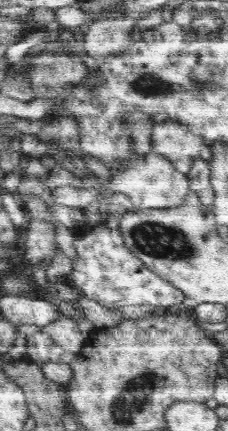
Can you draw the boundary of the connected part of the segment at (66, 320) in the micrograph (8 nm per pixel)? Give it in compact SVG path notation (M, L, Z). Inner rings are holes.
M61 315L54 322L43 326L41 331L49 334L64 350L78 354L87 342L88 335L80 331L74 319Z

